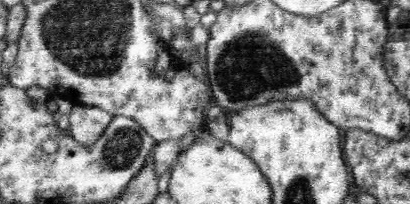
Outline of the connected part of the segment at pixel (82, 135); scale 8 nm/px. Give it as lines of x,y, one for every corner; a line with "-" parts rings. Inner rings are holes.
74,104
70,112
70,136
80,144
80,146
94,146
102,136
104,130
110,126
114,116
110,116
106,110
98,106
84,106
84,104

